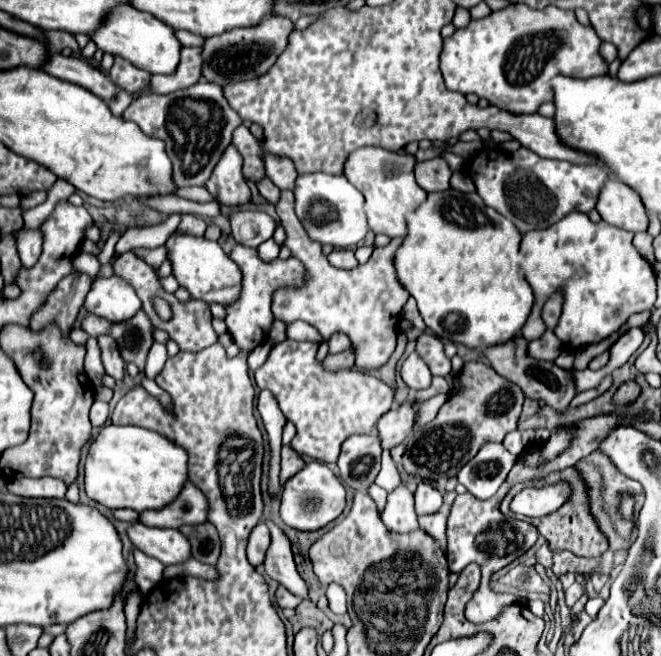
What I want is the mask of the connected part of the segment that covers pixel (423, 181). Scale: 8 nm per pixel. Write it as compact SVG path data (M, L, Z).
M431 158L415 164L415 180L425 192L447 190L451 178L451 168L445 158Z

